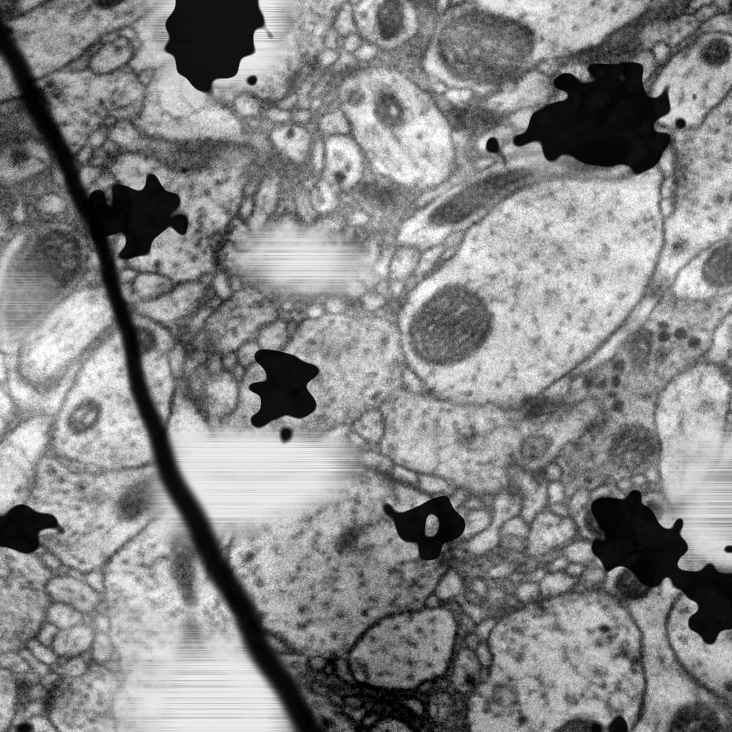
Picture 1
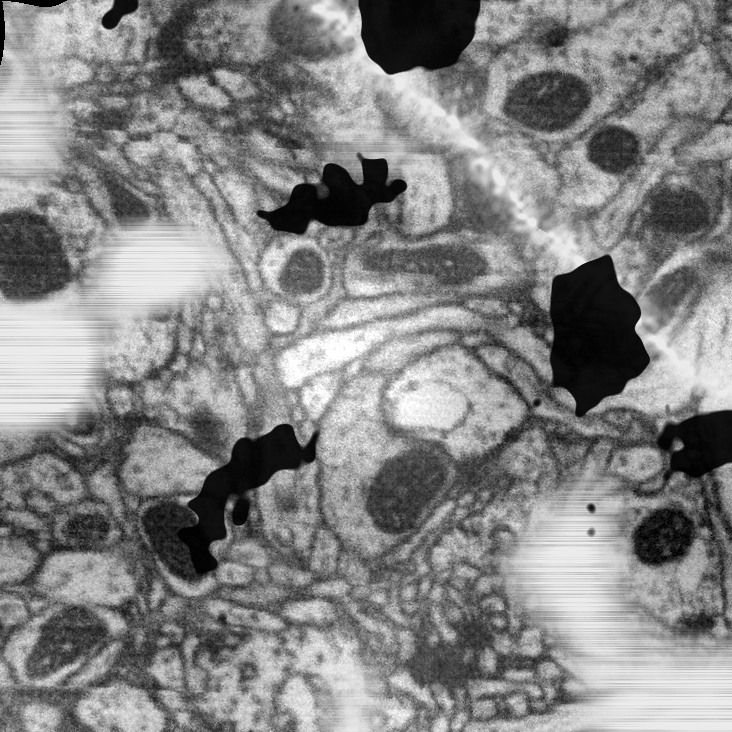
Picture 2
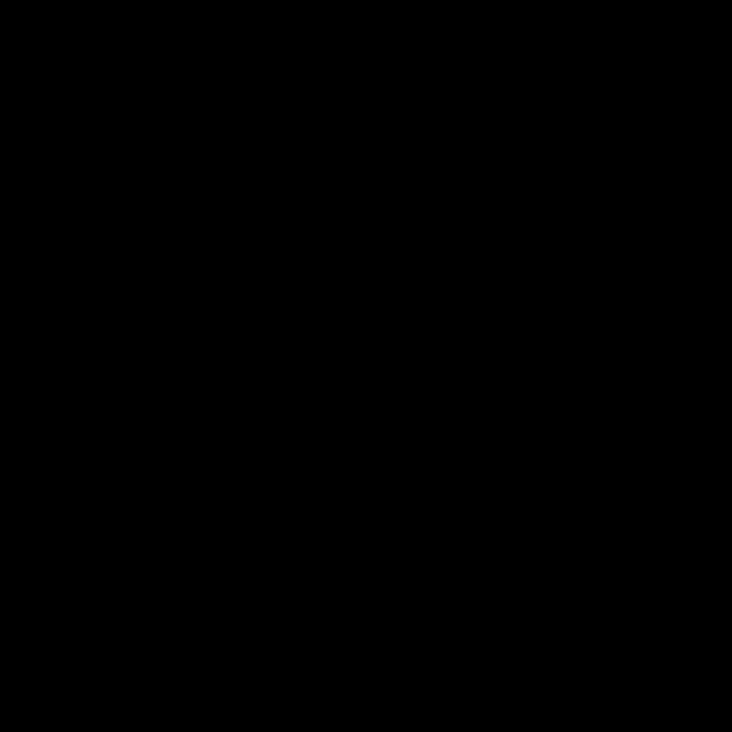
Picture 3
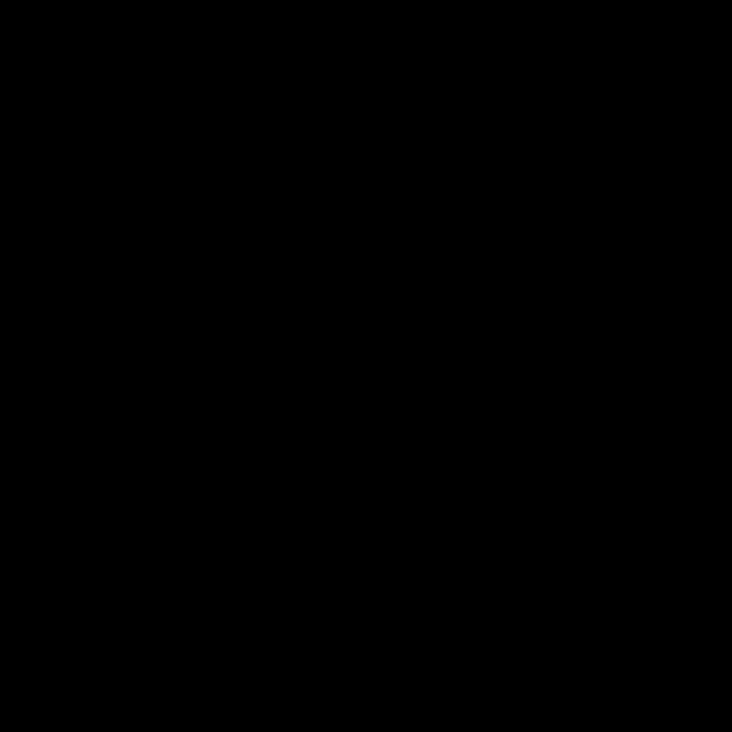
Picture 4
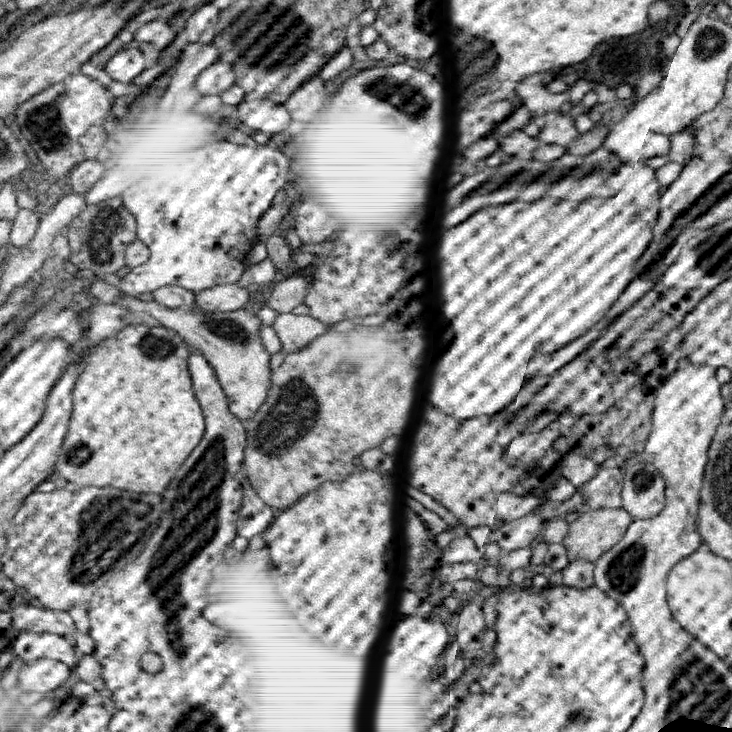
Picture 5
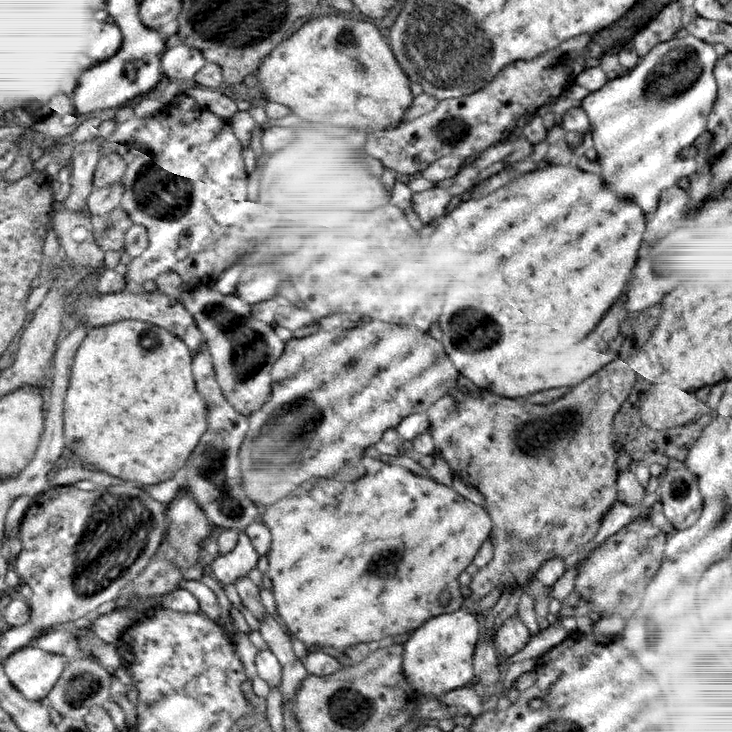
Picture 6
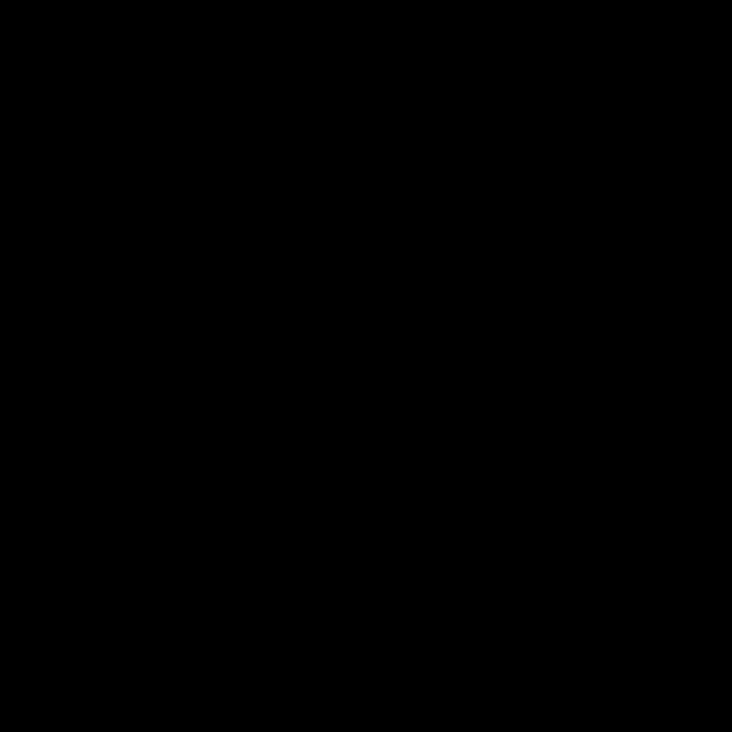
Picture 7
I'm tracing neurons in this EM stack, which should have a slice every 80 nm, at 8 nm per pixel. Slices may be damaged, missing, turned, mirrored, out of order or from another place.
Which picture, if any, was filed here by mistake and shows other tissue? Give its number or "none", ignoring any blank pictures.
2

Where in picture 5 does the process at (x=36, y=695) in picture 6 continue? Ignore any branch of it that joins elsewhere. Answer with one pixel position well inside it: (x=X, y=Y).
(x=41, y=676)

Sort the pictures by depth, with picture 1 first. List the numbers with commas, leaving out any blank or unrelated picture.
1, 5, 6

